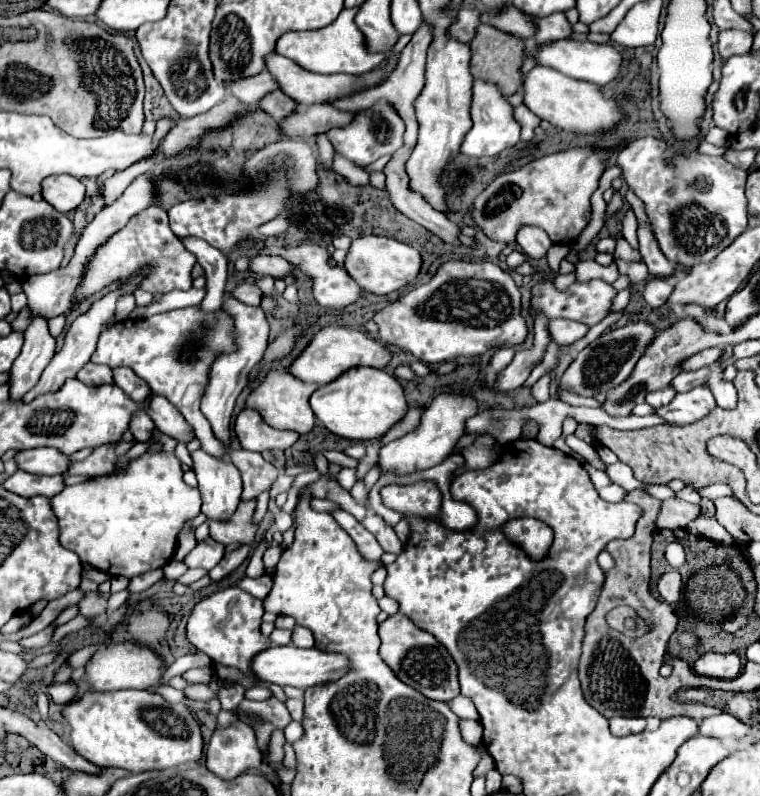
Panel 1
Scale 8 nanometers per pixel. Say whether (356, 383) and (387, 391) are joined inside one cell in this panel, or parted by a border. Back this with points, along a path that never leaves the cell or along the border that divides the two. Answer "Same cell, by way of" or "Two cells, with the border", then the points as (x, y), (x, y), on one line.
Same cell, by way of (373, 393)

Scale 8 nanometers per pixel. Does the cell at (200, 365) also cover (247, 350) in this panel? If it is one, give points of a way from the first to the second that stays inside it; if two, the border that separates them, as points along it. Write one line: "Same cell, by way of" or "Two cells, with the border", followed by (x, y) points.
Two cells, with the border (223, 306), (234, 318), (238, 350), (235, 350), (233, 353), (220, 355), (212, 365), (209, 383), (199, 406), (202, 415), (208, 419)

